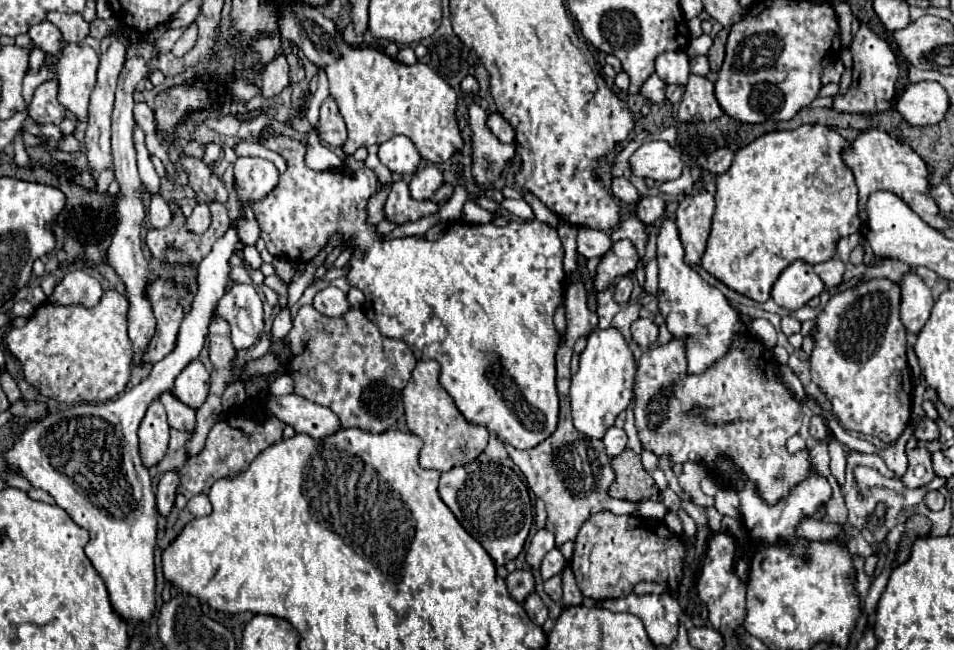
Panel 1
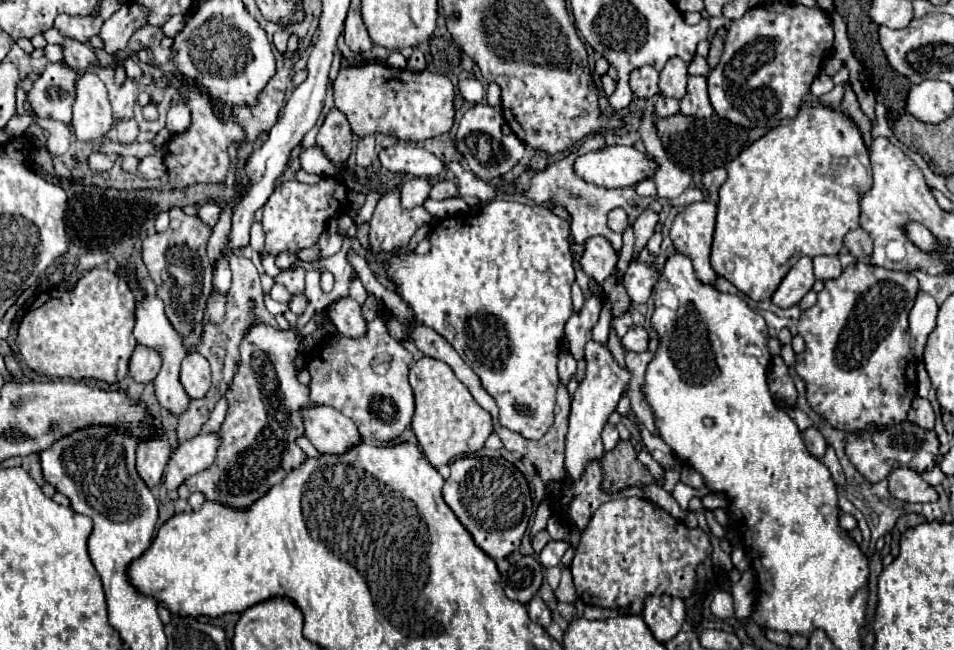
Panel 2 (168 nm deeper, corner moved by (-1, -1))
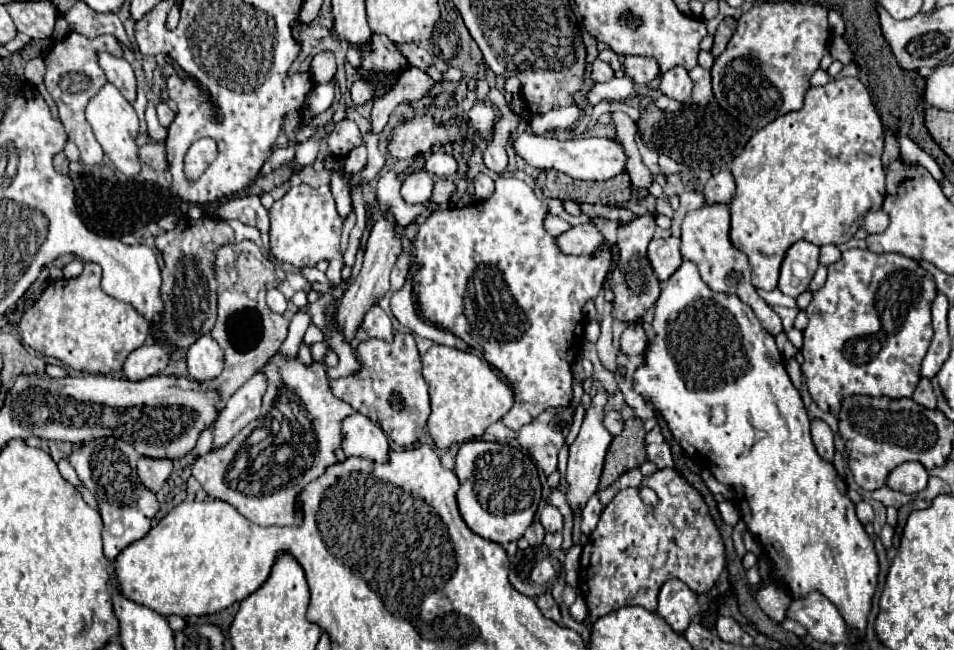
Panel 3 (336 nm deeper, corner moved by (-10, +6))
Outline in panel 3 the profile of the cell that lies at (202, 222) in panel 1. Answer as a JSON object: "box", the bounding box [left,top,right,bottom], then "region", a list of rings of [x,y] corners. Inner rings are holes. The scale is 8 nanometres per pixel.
{"box":[215,197,271,255],"region":[[[231,197],[227,199],[225,203],[221,203],[217,209],[215,209],[217,217],[221,219],[239,219],[247,225],[255,225],[259,227],[259,231],[263,233],[263,251],[267,255],[271,255],[271,249],[269,249],[269,215],[265,211],[265,207],[261,205],[259,197]]]}

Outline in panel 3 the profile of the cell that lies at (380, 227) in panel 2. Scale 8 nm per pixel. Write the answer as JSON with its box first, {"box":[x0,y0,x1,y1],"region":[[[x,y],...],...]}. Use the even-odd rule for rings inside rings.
{"box":[337,215,403,341],"region":[[[389,215],[381,217],[371,229],[371,235],[369,235],[369,241],[367,241],[367,249],[365,249],[363,267],[361,267],[359,275],[353,279],[353,283],[349,285],[349,289],[345,291],[345,295],[343,295],[341,303],[339,303],[339,309],[337,309],[339,329],[345,333],[345,337],[349,341],[353,339],[355,331],[359,329],[361,317],[365,315],[365,309],[369,309],[369,305],[375,305],[385,295],[385,291],[389,289],[389,273],[391,273],[393,265],[397,263],[397,257],[403,253],[401,231],[403,229]]]}

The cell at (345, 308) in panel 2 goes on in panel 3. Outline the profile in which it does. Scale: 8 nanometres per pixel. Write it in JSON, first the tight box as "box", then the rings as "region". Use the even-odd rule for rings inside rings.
{"box":[361,305,393,341],"region":[[[373,305],[365,313],[365,319],[361,323],[361,329],[365,329],[369,337],[377,337],[377,339],[385,339],[385,341],[391,341],[393,339],[391,319],[385,315],[385,311],[379,305]]]}

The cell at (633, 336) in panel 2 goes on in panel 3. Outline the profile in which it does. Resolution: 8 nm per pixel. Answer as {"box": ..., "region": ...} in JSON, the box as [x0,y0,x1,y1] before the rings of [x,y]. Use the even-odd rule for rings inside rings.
{"box":[621,323,647,355],"region":[[[631,323],[621,335],[621,353],[639,355],[647,347],[647,333],[641,323]]]}

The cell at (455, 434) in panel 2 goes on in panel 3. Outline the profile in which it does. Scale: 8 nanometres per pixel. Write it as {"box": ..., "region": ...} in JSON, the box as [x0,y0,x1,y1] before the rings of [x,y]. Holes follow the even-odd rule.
{"box":[421,345,513,449],"region":[[[433,345],[421,357],[421,361],[423,379],[429,385],[431,397],[431,415],[427,419],[427,429],[439,449],[449,449],[451,445],[481,439],[485,429],[491,423],[503,419],[503,415],[513,407],[513,393],[509,385],[503,383],[477,355],[445,345]]]}

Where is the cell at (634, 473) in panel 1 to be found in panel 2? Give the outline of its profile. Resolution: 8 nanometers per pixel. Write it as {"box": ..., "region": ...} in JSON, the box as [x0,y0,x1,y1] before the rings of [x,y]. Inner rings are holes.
{"box":[602,440,654,494],"region":[[[620,440],[614,450],[604,452],[602,466],[602,490],[608,494],[620,492],[626,486],[644,486],[654,482],[646,466],[636,458],[636,450],[630,440]]]}

